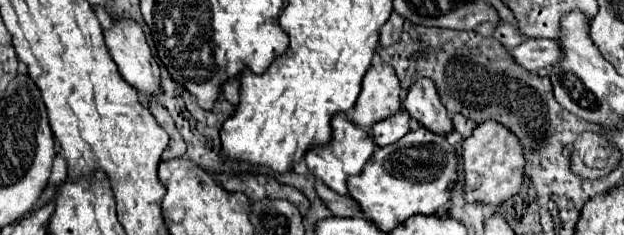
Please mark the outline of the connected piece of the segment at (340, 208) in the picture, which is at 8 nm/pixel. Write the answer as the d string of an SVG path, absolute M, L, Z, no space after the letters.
M315 181L315 189L319 197L325 201L325 205L333 211L335 217L361 217L361 205L351 197L341 197L339 193L333 193L323 181Z

